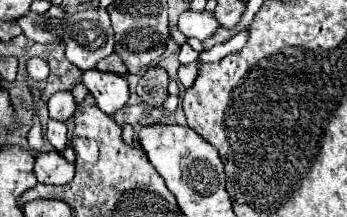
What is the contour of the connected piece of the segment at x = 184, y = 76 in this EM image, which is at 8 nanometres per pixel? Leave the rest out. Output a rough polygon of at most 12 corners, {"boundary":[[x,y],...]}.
{"boundary":[[199,61],[179,67],[179,81],[189,89],[197,77]]}

